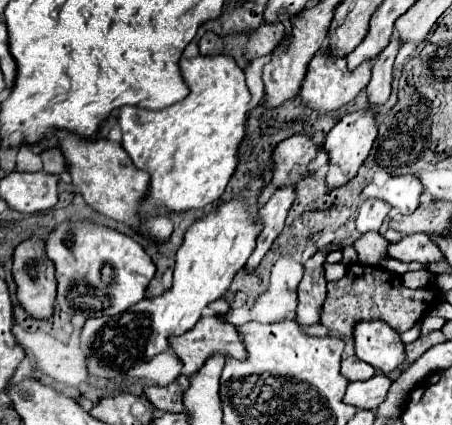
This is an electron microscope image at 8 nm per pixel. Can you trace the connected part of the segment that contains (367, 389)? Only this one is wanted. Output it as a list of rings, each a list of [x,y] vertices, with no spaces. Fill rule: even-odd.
[[[376,373],[374,377],[370,377],[366,381],[350,383],[344,401],[358,409],[376,409],[386,399],[390,385],[392,385],[392,381],[386,375]]]

